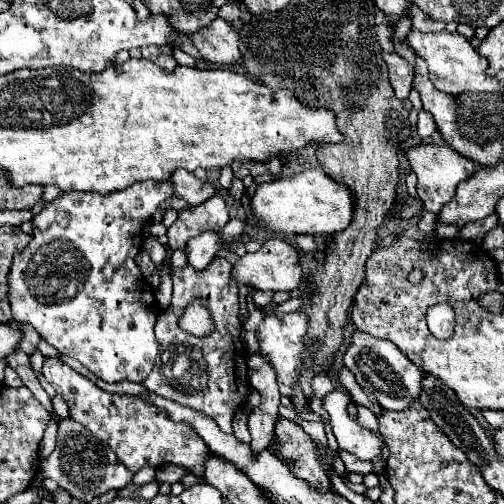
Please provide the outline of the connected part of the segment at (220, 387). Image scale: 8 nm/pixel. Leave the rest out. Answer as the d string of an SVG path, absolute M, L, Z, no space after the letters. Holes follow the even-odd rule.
M216 258L210 262L210 268L204 268L202 272L194 272L194 268L186 266L170 274L174 298L170 308L158 316L156 324L156 338L160 342L158 364L142 382L148 392L156 396L204 412L226 434L232 434L232 418L236 408L250 396L246 350L241 338L242 322L238 318L238 286L234 284L230 272L230 262L226 258ZM194 298L208 300L208 306L218 306L218 330L210 332L206 338L190 336L178 328L184 308L192 304Z

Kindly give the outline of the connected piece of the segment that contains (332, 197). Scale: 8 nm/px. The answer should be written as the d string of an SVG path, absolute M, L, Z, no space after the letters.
M316 168L316 170L306 170L300 172L296 176L290 178L278 178L276 182L270 184L260 184L250 200L250 208L252 208L252 216L258 220L258 226L270 232L278 232L278 234L332 234L332 232L340 232L344 230L350 220L352 220L352 208L354 208L354 194L334 182L330 176L324 174L324 170Z

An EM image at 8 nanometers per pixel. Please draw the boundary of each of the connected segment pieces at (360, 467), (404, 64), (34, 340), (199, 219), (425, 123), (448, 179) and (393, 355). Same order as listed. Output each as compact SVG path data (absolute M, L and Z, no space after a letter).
M340 450L340 452L340 458L342 458L348 474L362 474L362 476L366 476L366 474L372 474L374 472L374 464L358 460L356 456L352 456L350 452L346 452L345 450Z
M384 52L382 54L388 70L390 70L390 84L400 100L406 100L410 90L412 90L412 80L414 80L414 68L410 66L408 60L398 56L396 52Z
M20 324L20 328L22 328L22 344L18 344L18 348L24 350L26 354L32 354L34 350L38 350L38 342L40 342L42 338L40 338L38 332L36 332L34 328L30 328L30 326L22 326L22 324Z
M220 194L210 200L192 206L178 214L178 220L168 228L168 261L171 266L171 255L174 250L184 250L186 240L202 234L202 232L218 232L230 220L226 202Z
M420 110L418 114L418 136L420 138L430 138L436 130L436 124L434 124L434 118L430 116L430 112L424 112Z
M414 144L406 150L406 158L410 168L416 172L418 176L418 198L422 200L426 210L438 213L440 209L448 203L448 200L454 196L456 186L470 178L474 174L474 162L468 160L466 156L454 152L448 144Z
M356 330L352 334L352 346L344 354L344 366L354 374L356 382L370 390L376 398L376 402L384 410L406 410L410 404L414 404L420 398L422 386L422 370L418 370L400 350L398 346L390 344L390 340L378 340L368 336L366 332Z

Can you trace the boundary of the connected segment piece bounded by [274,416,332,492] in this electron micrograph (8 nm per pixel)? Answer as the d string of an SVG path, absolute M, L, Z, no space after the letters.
M278 416L274 424L274 436L278 442L274 456L282 460L294 476L308 480L318 492L328 492L332 488L322 464L318 462L312 438L302 430L302 426Z

